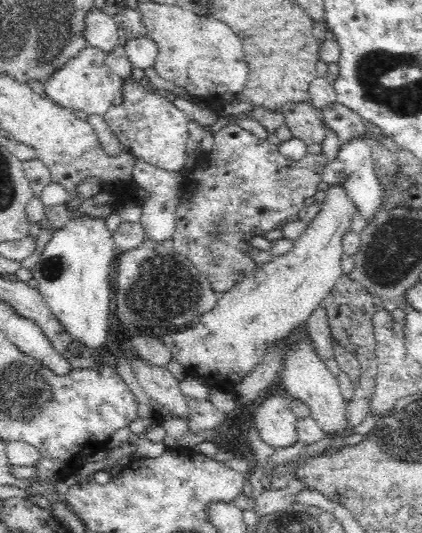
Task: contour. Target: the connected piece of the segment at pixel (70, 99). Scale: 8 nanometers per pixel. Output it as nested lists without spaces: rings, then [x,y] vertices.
[[[88,46],[83,48],[77,56],[61,66],[47,82],[43,83],[45,94],[57,105],[70,111],[83,110],[88,115],[103,116],[113,105],[113,99],[121,94],[125,80],[112,73],[105,63],[106,53],[99,48]]]

